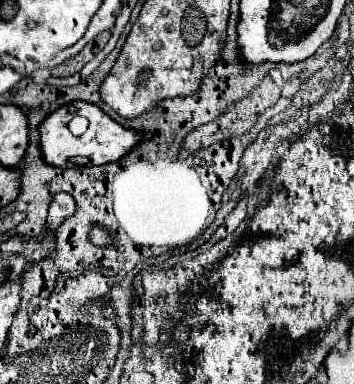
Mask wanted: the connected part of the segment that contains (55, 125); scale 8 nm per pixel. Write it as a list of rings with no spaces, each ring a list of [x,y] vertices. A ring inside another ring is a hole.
[[[74,101],[74,103],[60,107],[58,111],[54,111],[52,115],[46,117],[46,121],[40,125],[40,137],[42,137],[40,143],[42,143],[42,153],[44,153],[46,163],[60,167],[60,169],[66,169],[66,167],[78,167],[78,165],[94,167],[94,165],[114,163],[118,159],[122,159],[124,155],[128,155],[142,141],[142,131],[124,129],[112,117],[108,117],[98,105]],[[76,115],[86,117],[90,121],[88,131],[82,135],[72,135],[68,129],[68,123]]]

